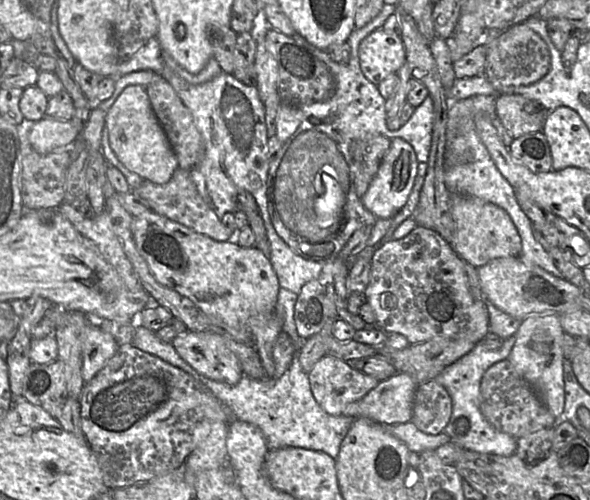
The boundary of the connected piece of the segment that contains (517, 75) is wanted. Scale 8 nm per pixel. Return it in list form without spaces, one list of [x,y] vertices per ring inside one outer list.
[[[516,24],[494,36],[487,46],[484,76],[496,94],[513,94],[518,86],[528,86],[542,79],[550,69],[550,52],[544,40],[525,24]]]

